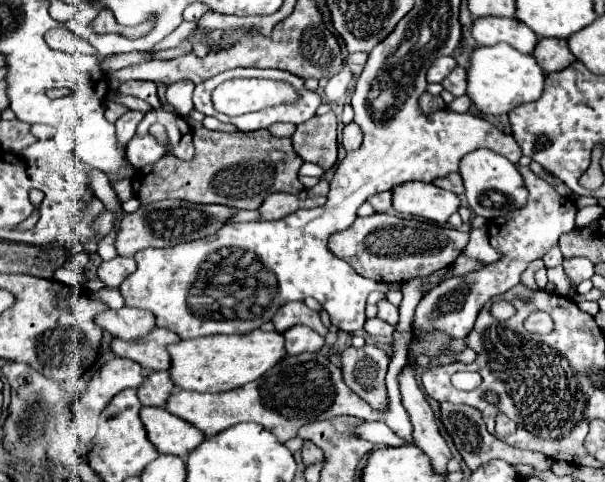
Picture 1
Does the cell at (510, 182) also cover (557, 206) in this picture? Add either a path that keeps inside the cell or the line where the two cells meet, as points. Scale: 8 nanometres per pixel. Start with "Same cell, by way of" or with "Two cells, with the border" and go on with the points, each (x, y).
Two cells, with the border (489, 223), (507, 216), (510, 212), (516, 212), (527, 204), (528, 189), (519, 167)

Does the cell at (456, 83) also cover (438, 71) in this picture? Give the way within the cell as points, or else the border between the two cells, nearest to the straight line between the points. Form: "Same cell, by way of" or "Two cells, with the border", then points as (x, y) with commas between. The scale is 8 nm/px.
Two cells, with the border (442, 84), (443, 79), (445, 79), (445, 77), (448, 77), (451, 74), (451, 71), (453, 71), (453, 69), (456, 69), (458, 66)

